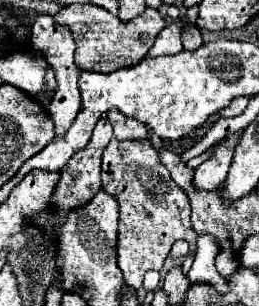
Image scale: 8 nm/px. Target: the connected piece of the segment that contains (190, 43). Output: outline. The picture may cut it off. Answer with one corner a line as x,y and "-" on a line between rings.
185,25
181,39
183,39
183,49
187,49
187,51
195,51
203,45
203,35
195,25

